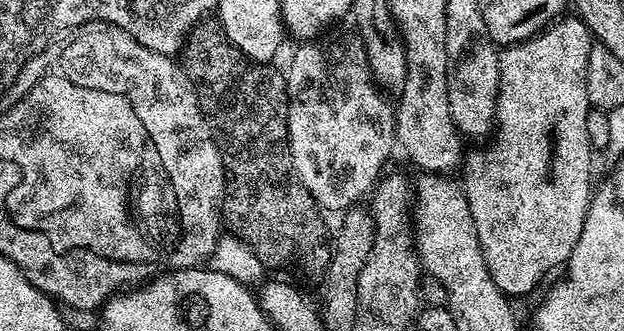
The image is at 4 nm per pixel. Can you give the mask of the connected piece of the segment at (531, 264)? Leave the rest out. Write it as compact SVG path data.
M559 17L549 28L525 42L507 45L499 53L494 139L471 154L469 151L461 167L460 185L476 224L476 236L488 264L490 279L507 296L526 293L553 266L561 267L565 263L580 236L592 197L592 147L586 123L592 109L590 97L586 95L586 65L592 35L581 18L566 17Z

